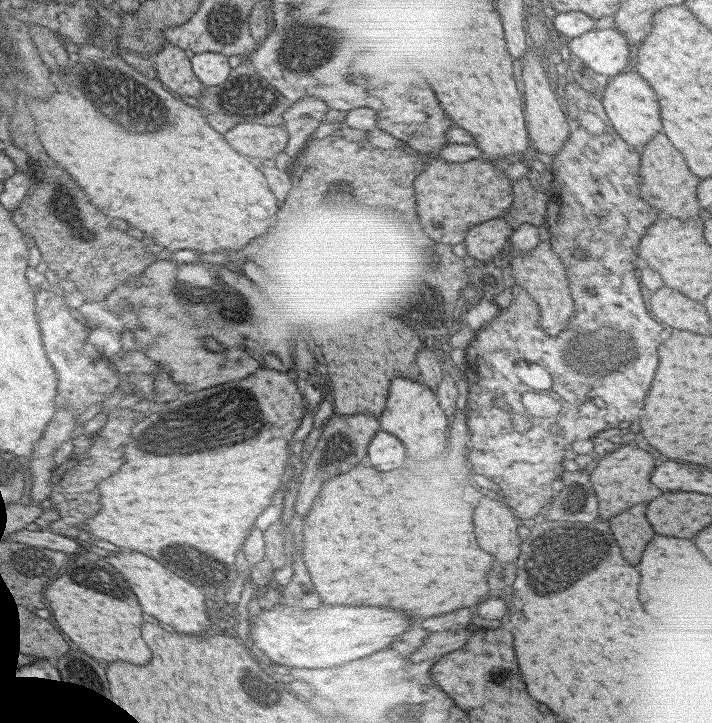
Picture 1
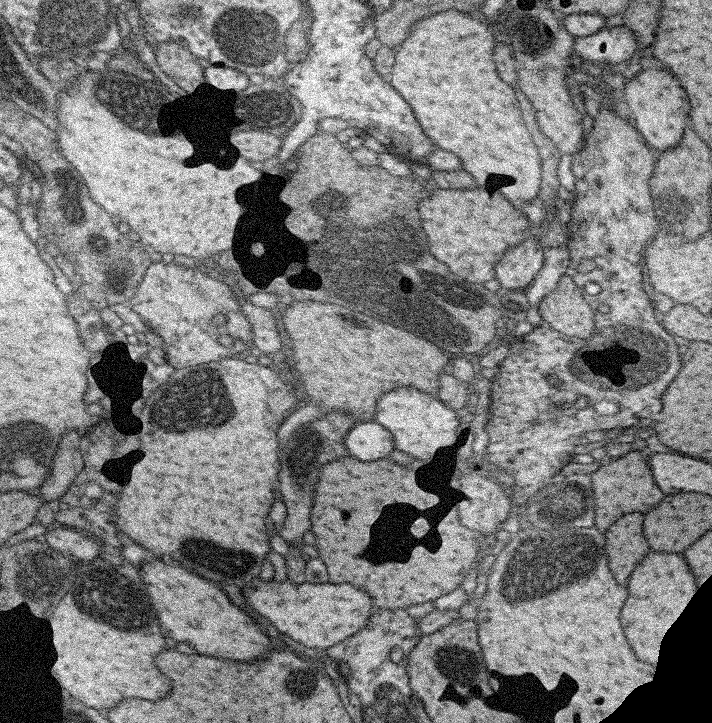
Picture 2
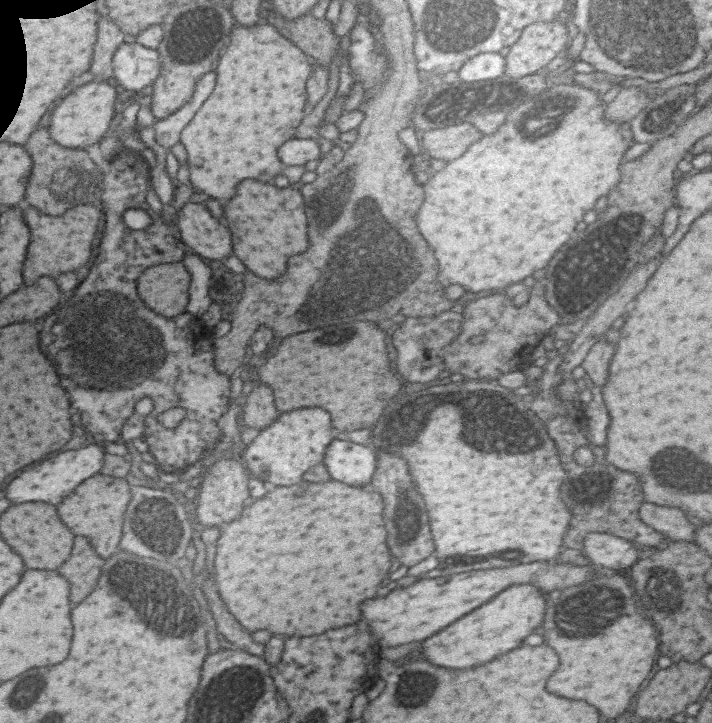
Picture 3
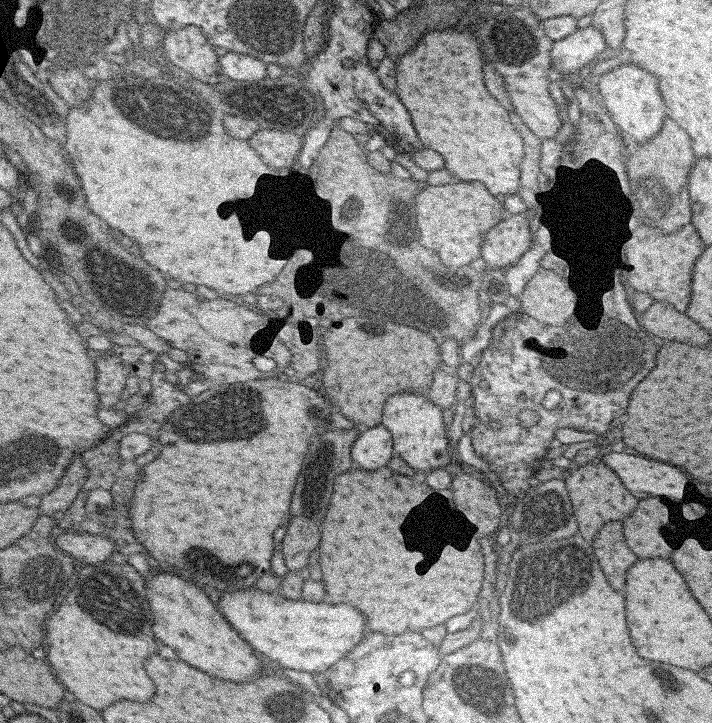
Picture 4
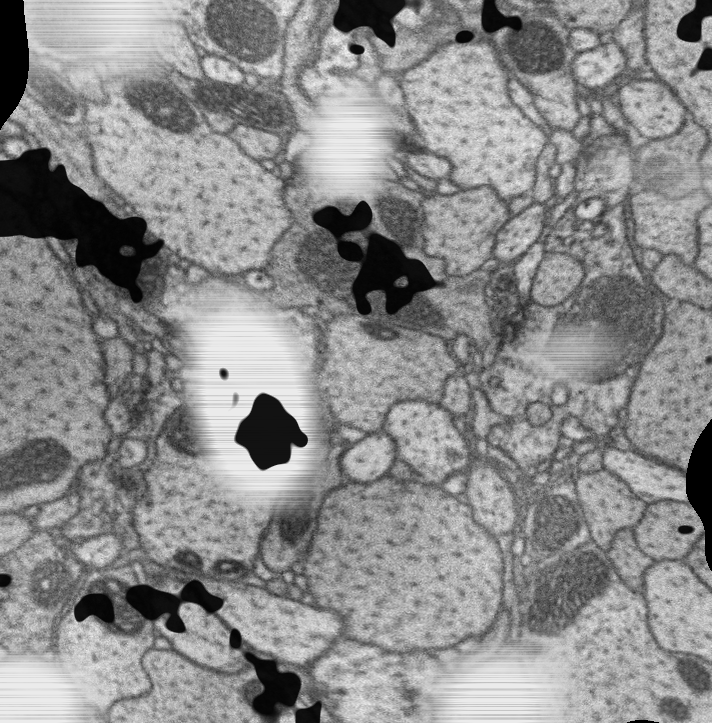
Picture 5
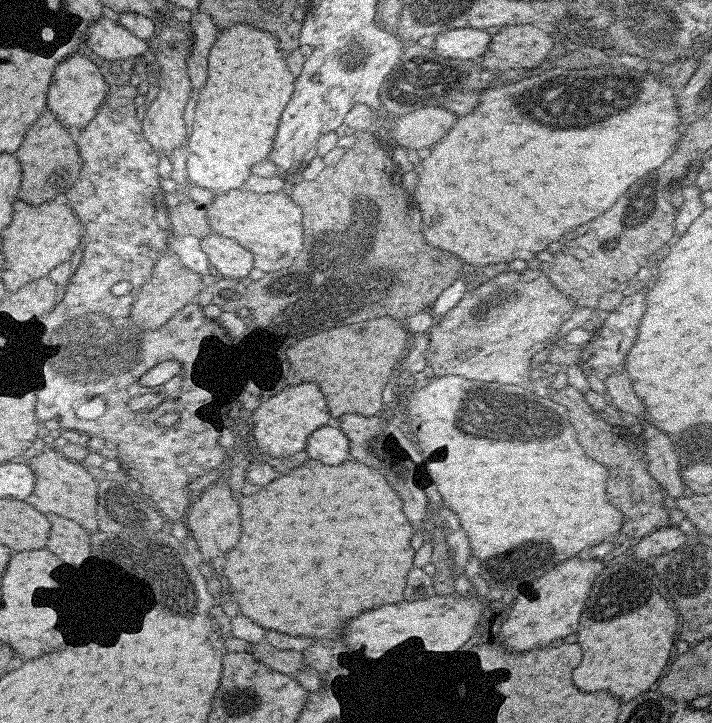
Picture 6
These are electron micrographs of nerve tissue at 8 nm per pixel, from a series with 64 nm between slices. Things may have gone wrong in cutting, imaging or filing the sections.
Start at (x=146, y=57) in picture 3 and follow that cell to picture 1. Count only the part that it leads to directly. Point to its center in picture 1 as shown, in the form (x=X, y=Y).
(x=603, y=51)

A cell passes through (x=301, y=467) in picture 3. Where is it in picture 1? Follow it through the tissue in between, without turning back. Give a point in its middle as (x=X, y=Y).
(x=414, y=415)

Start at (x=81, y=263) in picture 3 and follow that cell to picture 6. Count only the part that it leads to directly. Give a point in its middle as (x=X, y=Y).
(x=35, y=242)

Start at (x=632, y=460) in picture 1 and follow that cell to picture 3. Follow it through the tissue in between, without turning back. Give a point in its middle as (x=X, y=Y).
(x=97, y=508)

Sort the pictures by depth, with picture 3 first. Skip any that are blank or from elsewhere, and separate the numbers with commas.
3, 5, 4, 2, 6, 1

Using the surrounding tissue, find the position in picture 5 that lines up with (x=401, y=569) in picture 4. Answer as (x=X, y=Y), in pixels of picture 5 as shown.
(x=406, y=581)

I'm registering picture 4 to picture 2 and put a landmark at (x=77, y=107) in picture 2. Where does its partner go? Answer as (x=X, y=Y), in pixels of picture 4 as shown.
(x=79, y=111)

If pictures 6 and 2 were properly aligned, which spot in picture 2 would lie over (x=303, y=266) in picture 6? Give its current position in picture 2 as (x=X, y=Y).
(x=435, y=267)

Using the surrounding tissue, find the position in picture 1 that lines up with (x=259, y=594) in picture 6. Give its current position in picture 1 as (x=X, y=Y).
(x=469, y=581)

